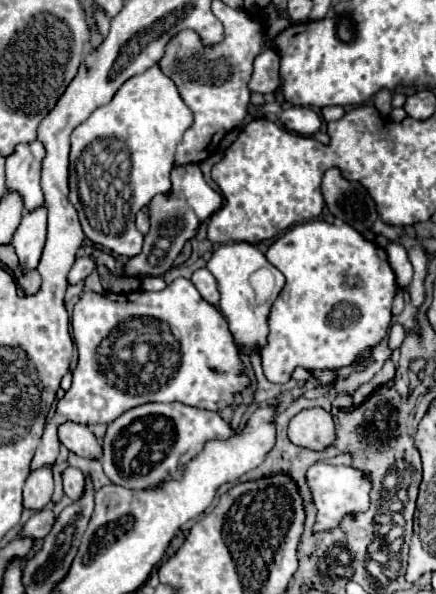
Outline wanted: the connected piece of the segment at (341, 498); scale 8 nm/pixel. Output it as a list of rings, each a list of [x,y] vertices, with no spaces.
[[[317,462],[307,470],[307,480],[313,492],[313,502],[317,506],[317,522],[315,530],[335,528],[345,514],[367,510],[369,506],[369,480],[367,474],[349,466],[335,466],[327,462]]]

